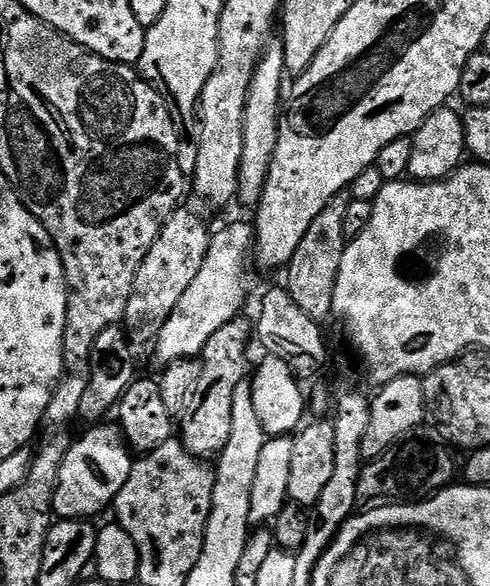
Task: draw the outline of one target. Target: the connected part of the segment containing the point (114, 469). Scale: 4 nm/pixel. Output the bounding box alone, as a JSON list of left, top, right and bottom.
[52,421,134,520]

